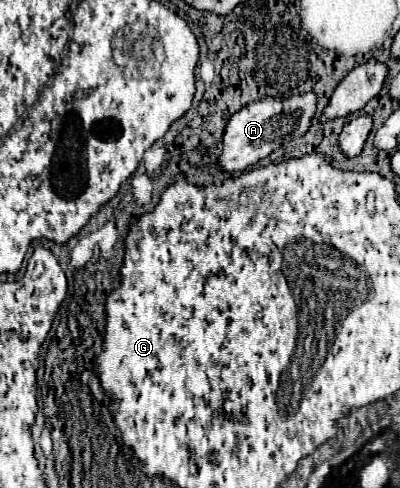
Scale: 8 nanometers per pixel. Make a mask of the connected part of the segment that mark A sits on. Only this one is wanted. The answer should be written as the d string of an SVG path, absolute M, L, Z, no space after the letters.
M297 94L285 100L263 98L243 106L237 114L233 114L223 130L219 142L219 156L217 166L223 172L243 172L249 166L257 164L261 158L269 156L275 148L283 146L285 142L299 138L307 132L311 118L315 114L315 94Z

